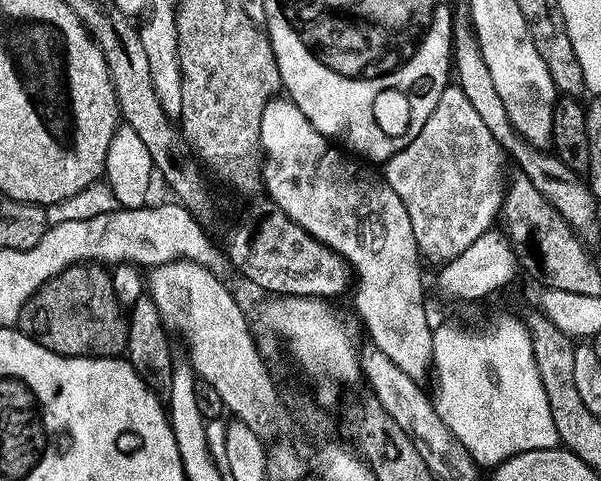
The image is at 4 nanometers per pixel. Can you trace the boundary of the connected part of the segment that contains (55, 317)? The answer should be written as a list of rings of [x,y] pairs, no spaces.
[[[100,264],[67,266],[61,274],[55,274],[51,280],[42,283],[24,301],[18,329],[30,340],[42,344],[42,348],[67,358],[114,358],[128,349],[128,319],[114,296],[111,273]]]

